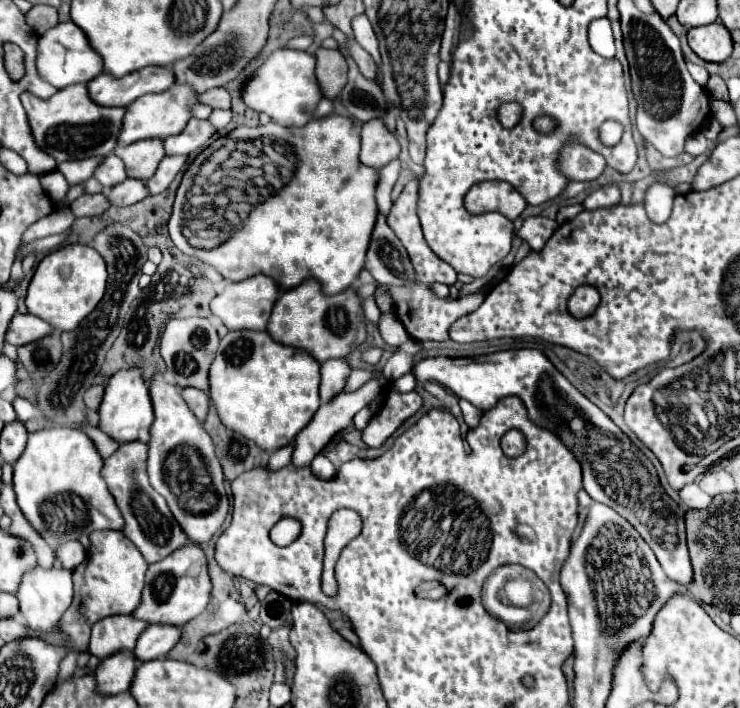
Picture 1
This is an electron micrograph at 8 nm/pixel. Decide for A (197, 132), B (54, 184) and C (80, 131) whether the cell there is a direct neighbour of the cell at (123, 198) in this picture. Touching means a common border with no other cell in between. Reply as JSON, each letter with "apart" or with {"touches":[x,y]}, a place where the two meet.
{"A":"apart","B":"apart","C":"apart"}

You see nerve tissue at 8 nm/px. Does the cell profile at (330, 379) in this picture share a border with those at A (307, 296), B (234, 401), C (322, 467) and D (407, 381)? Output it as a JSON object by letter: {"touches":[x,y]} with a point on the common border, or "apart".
{"A":{"touches":[332,358]},"B":{"touches":[319,384]},"C":"apart","D":"apart"}

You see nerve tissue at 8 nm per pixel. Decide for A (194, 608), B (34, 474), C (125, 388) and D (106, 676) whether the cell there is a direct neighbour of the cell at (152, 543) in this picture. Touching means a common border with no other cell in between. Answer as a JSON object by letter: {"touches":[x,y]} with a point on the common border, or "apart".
{"A":{"touches":[169,554]},"B":{"touches":[112,495]},"C":{"touches":[129,441]},"D":"apart"}

